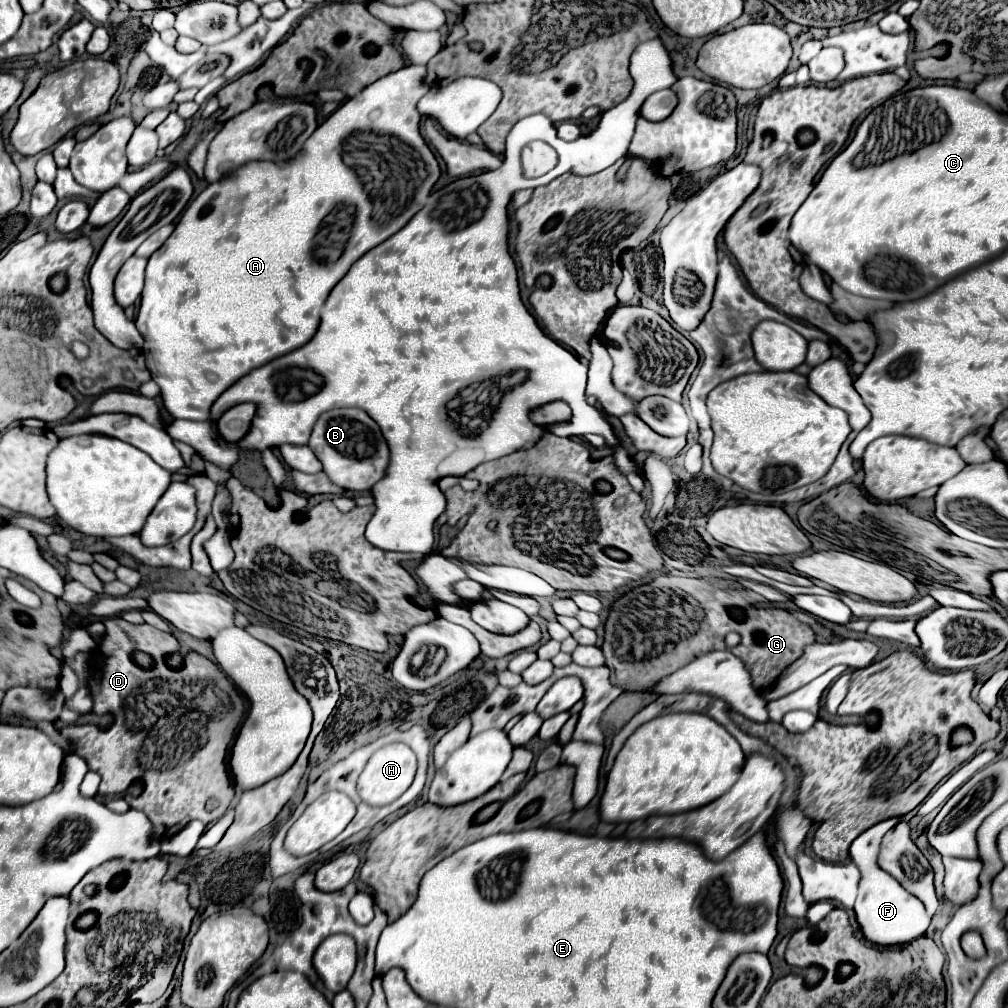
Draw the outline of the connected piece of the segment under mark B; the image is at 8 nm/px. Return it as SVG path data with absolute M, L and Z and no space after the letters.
M330 409L322 413L314 425L308 447L324 465L324 473L332 483L350 491L368 491L388 467L388 445L380 427L362 409Z

